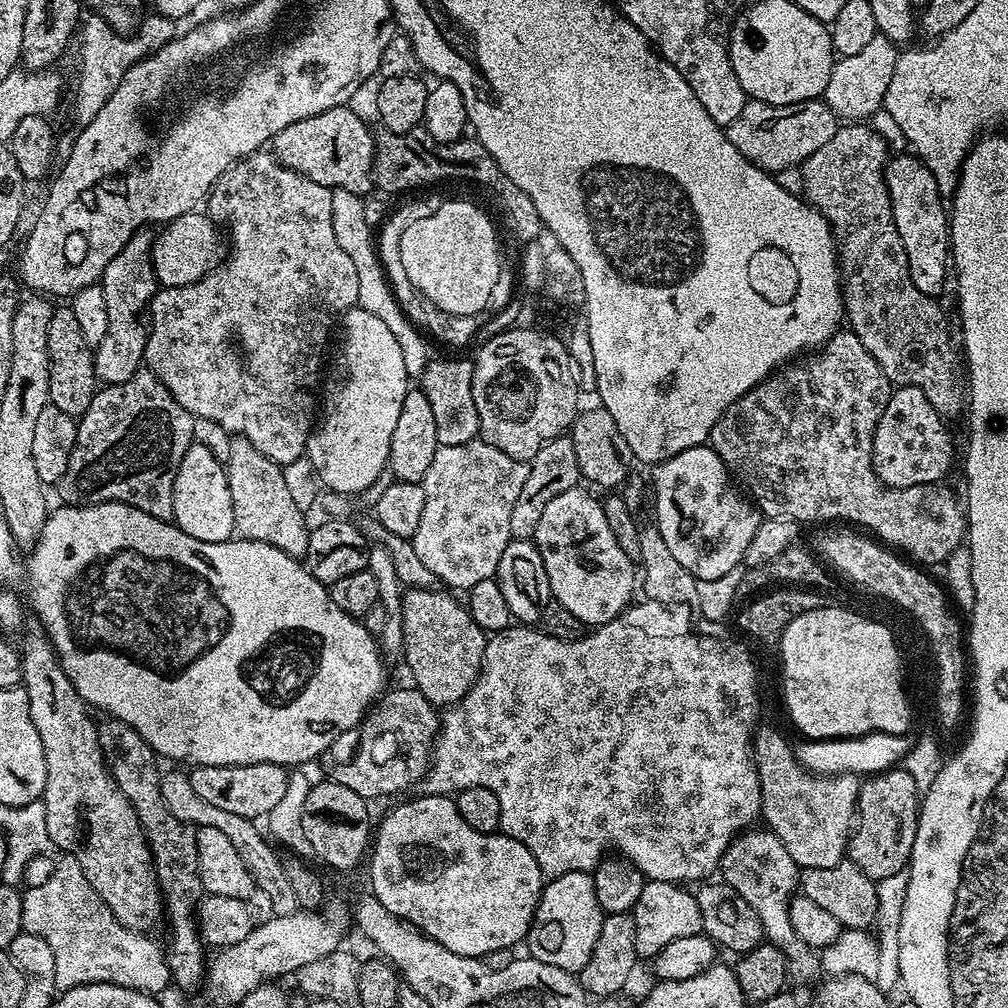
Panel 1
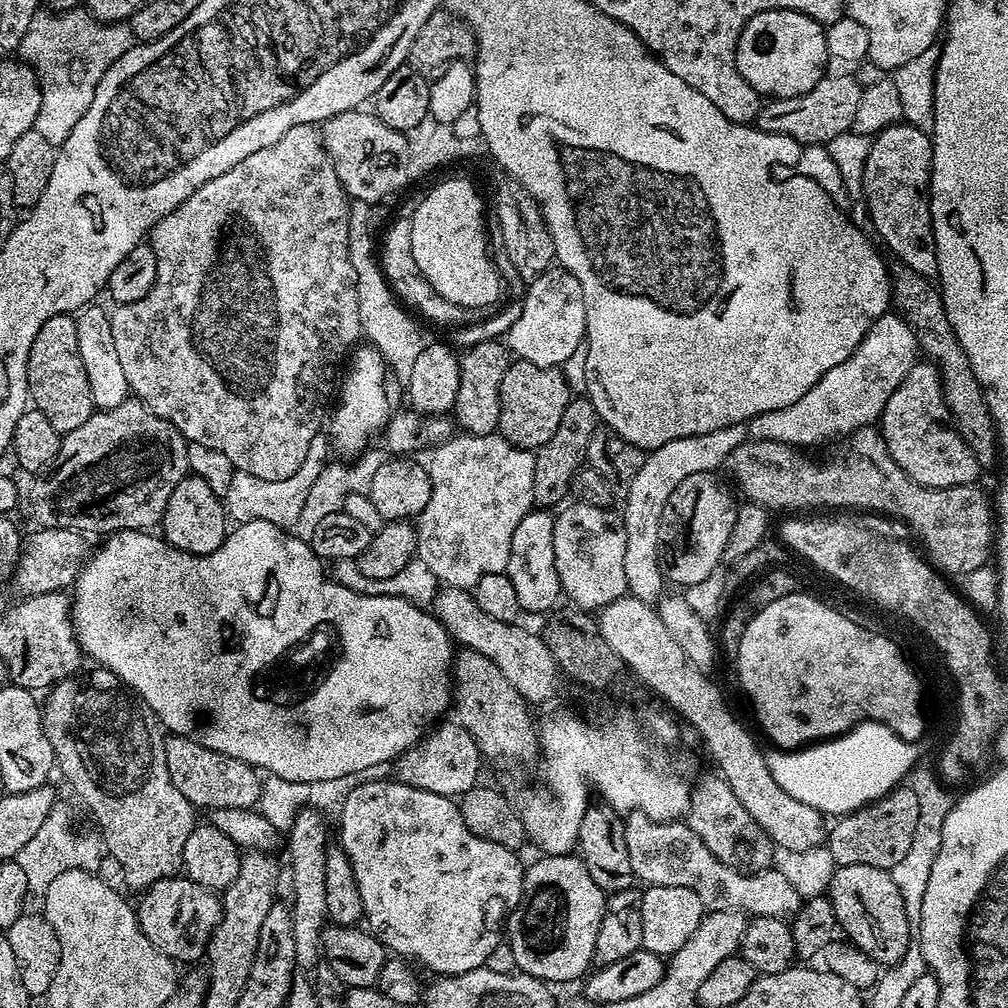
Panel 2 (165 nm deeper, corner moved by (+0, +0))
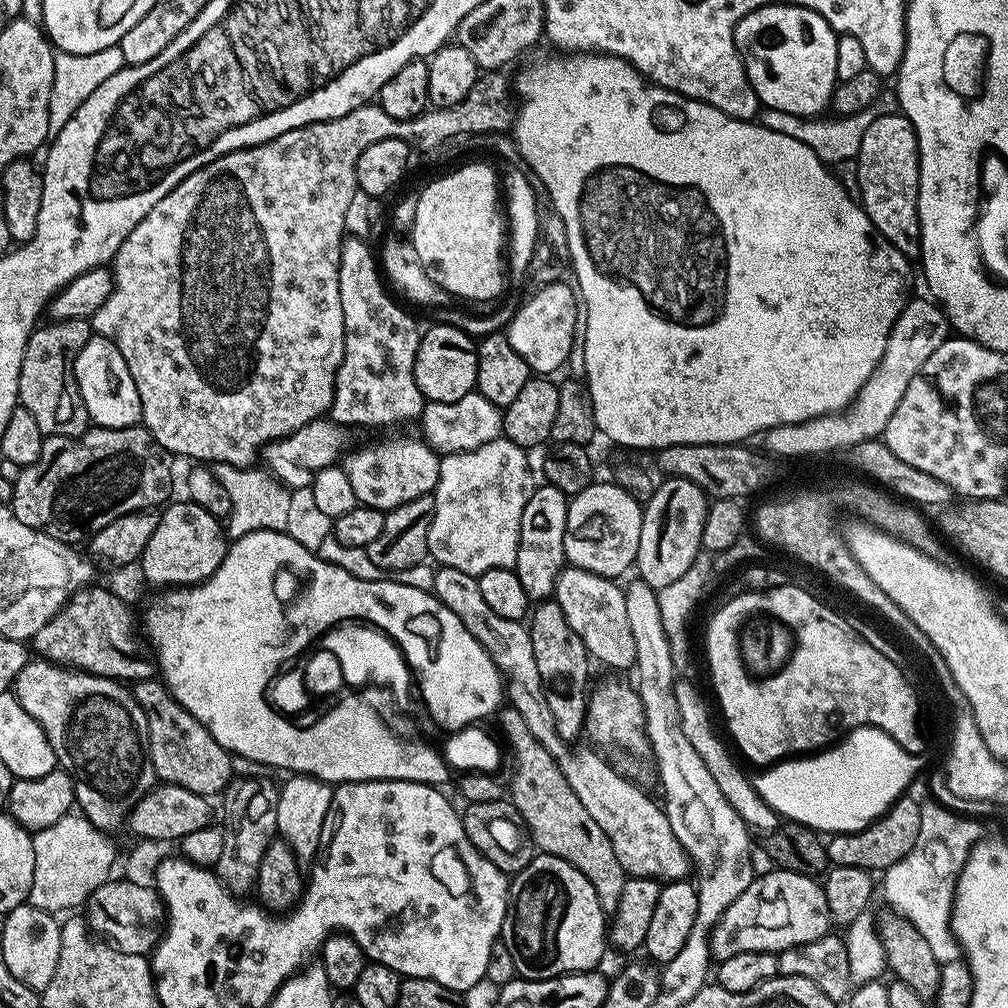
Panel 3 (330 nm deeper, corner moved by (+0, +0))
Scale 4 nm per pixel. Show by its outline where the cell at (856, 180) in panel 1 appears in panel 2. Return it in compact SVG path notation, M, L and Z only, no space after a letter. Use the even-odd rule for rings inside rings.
M903 266L891 273L892 304L895 311L904 317L904 321L912 327L916 335L919 351L924 352L929 361L936 365L940 373L940 389L944 392L944 401L948 407L948 415L956 425L956 431L972 448L976 461L981 466L995 465L998 460L998 444L994 439L994 429L990 410L984 401L984 390L978 378L974 378L974 370L970 366L970 358L962 350L954 330L950 326L950 318L946 318L944 299L940 297L940 289L929 277L919 276L914 270Z

